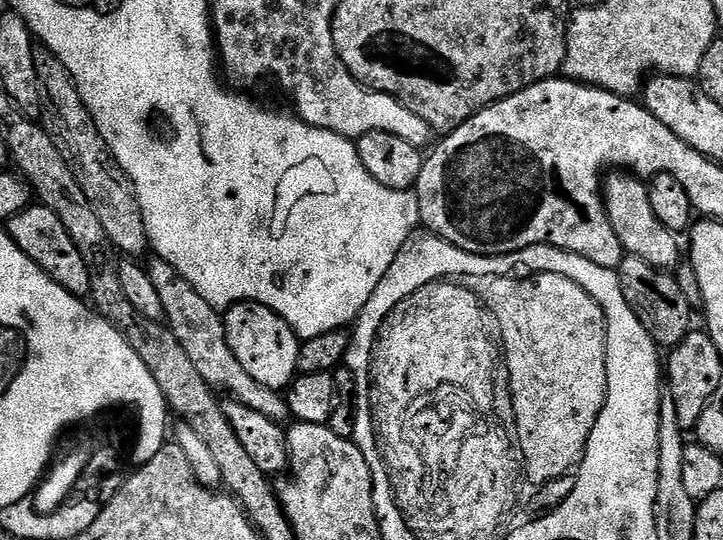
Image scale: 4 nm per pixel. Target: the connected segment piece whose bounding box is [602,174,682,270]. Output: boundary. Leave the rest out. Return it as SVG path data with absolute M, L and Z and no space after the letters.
M635 174L609 175L602 191L610 222L627 253L665 270L675 269L681 263L681 237L662 223L650 202L647 183L641 177Z

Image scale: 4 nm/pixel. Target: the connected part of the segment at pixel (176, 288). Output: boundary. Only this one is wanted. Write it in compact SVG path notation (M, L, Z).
M157 263L150 268L150 277L156 284L157 292L164 303L164 315L167 323L172 323L171 331L173 333L182 333L184 349L190 354L190 360L198 366L198 372L214 388L224 388L234 394L233 397L239 403L266 414L272 420L283 421L284 416L287 417L290 412L287 401L275 389L262 386L246 373L245 367L242 366L229 344L221 309L212 306L207 298L198 294L196 287L189 280L184 279L170 263Z

